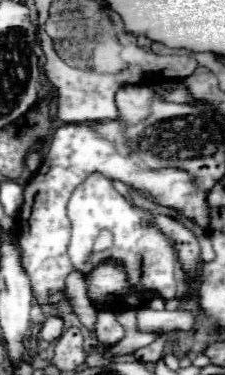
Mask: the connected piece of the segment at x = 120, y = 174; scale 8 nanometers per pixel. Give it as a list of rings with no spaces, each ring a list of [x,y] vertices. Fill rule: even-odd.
[[[62,125],[52,141],[50,149],[38,169],[38,173],[24,187],[24,205],[18,215],[18,235],[22,247],[22,265],[30,275],[34,295],[38,303],[58,303],[64,297],[64,279],[74,271],[66,247],[70,241],[70,221],[66,217],[66,203],[72,191],[92,173],[100,171],[108,179],[120,179],[128,187],[142,191],[160,205],[174,207],[182,215],[194,219],[200,227],[208,227],[208,203],[206,193],[198,191],[188,173],[178,169],[152,171],[134,163],[130,155],[122,155],[114,143],[98,139],[88,125]]]

